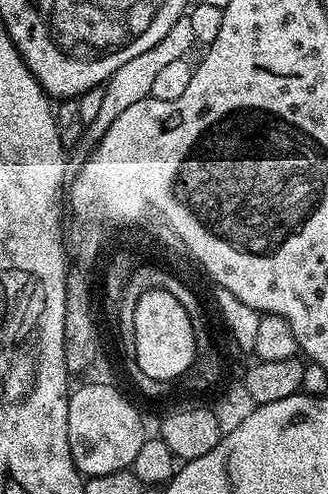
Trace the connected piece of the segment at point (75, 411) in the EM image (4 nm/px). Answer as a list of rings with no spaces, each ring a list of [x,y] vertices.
[[[92,380],[68,395],[68,439],[70,456],[81,475],[93,478],[106,476],[106,472],[127,470],[142,448],[146,431],[140,423],[140,414],[120,390],[107,386],[104,380]]]

